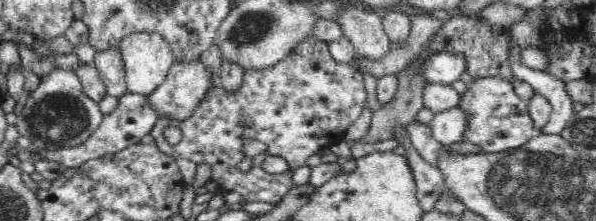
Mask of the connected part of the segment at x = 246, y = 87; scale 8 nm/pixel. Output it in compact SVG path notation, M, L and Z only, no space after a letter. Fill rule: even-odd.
M312 36L298 42L296 48L274 66L265 69L244 69L242 84L233 93L226 91L218 83L217 87L210 89L204 98L200 99L200 104L190 118L186 120L170 119L170 117L158 118L151 135L162 153L192 161L197 166L204 164L210 167L212 169L211 180L218 183L220 191L239 193L245 203L266 202L278 205L282 198L292 188L295 188L293 172L296 168L304 166L306 160L310 156L316 155L319 150L328 149L344 141L346 131L350 129L353 122L360 118L366 98L363 74L354 67L353 62L336 62L330 54L329 43ZM212 112L214 114L218 112L218 116L226 118L226 130L220 130L220 128L208 130ZM168 127L179 127L182 130L183 138L176 146L168 144L164 137L164 129ZM253 139L264 143L266 151L253 159L252 168L248 172L242 172L239 165L245 158L244 144ZM268 156L282 157L288 162L290 170L283 174L264 172L262 163Z

